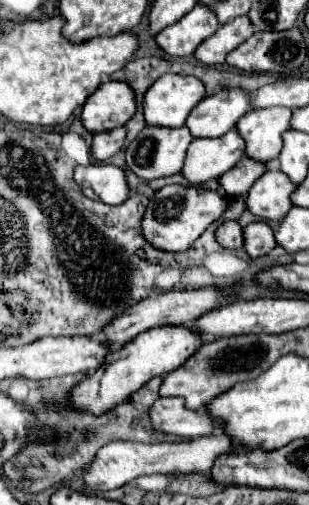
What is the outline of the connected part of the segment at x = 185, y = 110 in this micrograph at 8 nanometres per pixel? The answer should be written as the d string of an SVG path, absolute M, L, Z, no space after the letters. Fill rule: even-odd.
M163 75L143 95L143 119L151 127L183 127L191 109L203 99L203 83L187 75Z

